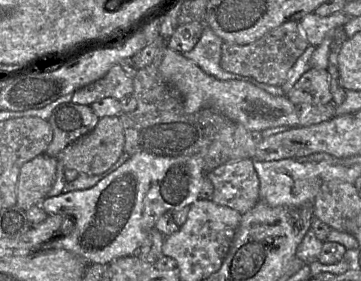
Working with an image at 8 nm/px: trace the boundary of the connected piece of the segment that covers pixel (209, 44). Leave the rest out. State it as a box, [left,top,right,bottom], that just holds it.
[183,26,250,80]

